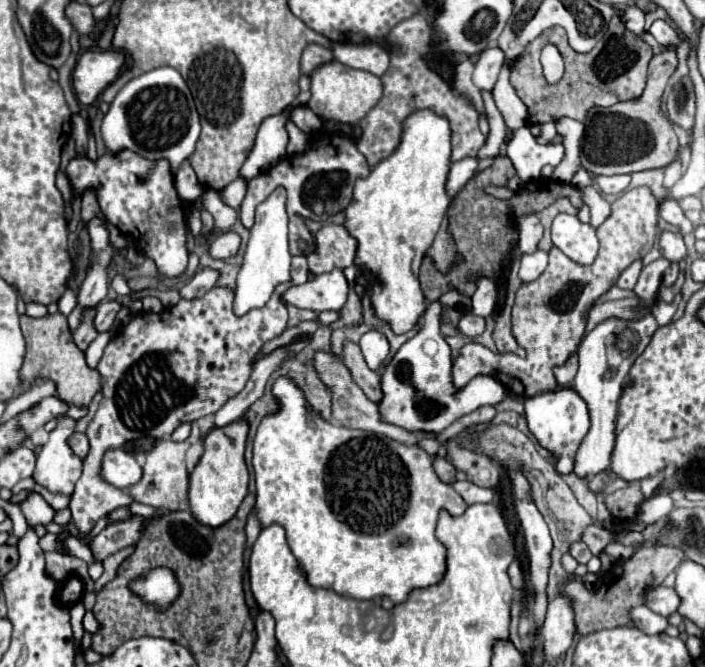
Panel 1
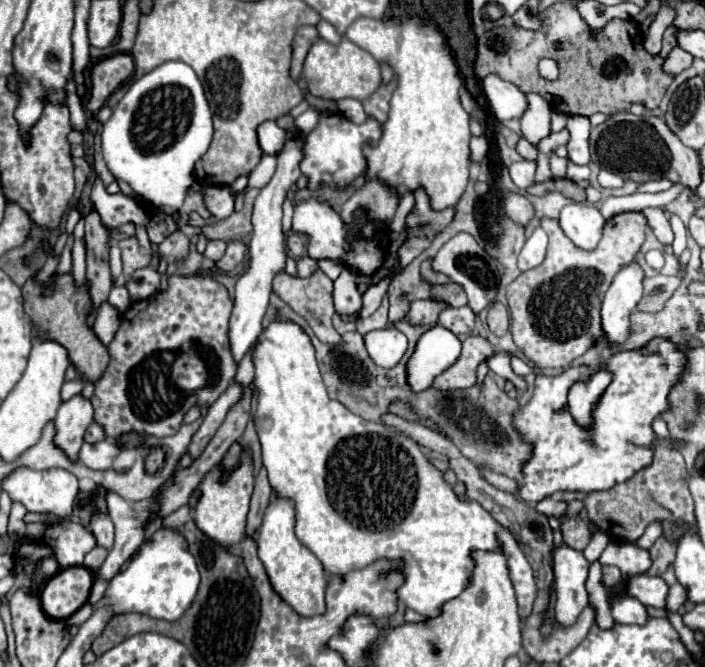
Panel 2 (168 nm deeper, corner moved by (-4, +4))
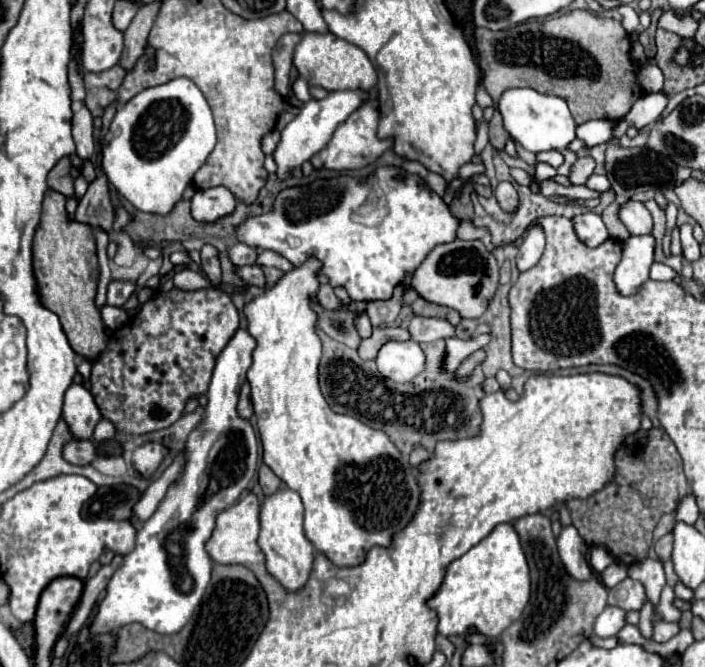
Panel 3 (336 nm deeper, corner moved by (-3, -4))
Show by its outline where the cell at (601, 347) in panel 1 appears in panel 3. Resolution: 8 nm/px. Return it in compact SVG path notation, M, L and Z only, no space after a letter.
M631 235L623 241L623 257L615 269L615 283L623 295L633 295L649 279L653 251L653 235Z

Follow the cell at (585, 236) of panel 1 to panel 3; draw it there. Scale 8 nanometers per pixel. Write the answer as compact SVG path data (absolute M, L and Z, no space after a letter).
M589 211L573 219L575 233L577 237L587 245L587 247L599 247L603 241L609 239L609 231L601 219L601 215Z

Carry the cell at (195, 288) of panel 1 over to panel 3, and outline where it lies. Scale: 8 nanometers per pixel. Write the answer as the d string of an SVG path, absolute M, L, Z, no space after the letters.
M235 243L231 249L229 249L229 259L235 267L241 267L241 265L255 265L255 259L257 259L257 251L245 243Z

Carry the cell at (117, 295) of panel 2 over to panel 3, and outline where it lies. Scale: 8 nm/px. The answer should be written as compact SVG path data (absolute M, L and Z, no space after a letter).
M111 281L107 287L107 305L121 307L137 289L137 283L133 281Z

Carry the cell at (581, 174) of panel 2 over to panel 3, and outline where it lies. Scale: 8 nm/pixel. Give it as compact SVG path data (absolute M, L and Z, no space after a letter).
M507 89L501 95L499 101L499 111L503 115L503 123L507 133L519 143L523 145L527 151L533 153L541 153L547 149L555 149L559 153L563 153L565 163L561 167L553 168L545 163L537 164L535 168L534 181L541 183L545 179L550 179L556 175L569 176L569 167L573 165L573 161L577 159L577 155L573 151L567 149L567 145L575 139L575 129L577 123L573 121L573 115L565 103L565 99L557 97L557 95L547 95L547 93L539 93L535 89Z

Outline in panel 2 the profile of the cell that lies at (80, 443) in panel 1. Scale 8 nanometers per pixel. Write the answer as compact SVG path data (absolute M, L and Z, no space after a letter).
M92 423L92 425L88 427L86 435L84 435L84 441L86 441L86 443L96 443L96 441L104 441L104 439L106 439L106 435L104 435L102 427L96 425L96 423Z

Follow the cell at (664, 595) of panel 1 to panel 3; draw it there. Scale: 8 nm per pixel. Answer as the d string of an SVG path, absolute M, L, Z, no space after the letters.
M627 577L625 581L621 581L609 589L609 601L607 603L617 605L625 611L637 611L637 609L641 609L645 599L647 599L647 595L645 595L643 585L635 579Z

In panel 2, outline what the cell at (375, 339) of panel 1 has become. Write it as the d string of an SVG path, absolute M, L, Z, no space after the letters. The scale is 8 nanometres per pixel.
M394 327L376 329L376 331L366 333L364 343L366 343L366 351L372 357L372 361L386 369L394 367L408 347L404 333L400 333Z

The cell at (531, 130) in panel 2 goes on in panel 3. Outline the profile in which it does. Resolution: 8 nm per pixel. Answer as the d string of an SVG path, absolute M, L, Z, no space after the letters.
M545 151L545 153L537 153L537 161L559 167L563 163L563 155L559 151Z

